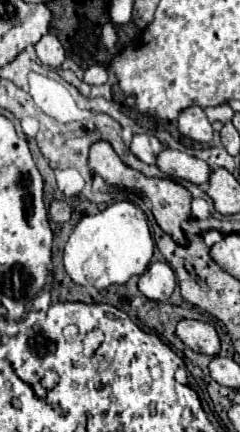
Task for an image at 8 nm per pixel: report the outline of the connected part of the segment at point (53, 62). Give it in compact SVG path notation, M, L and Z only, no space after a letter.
M46 33L36 45L36 55L38 59L44 63L44 65L50 65L50 67L60 67L60 63L64 61L64 47L62 43L56 39L56 35L52 33Z

